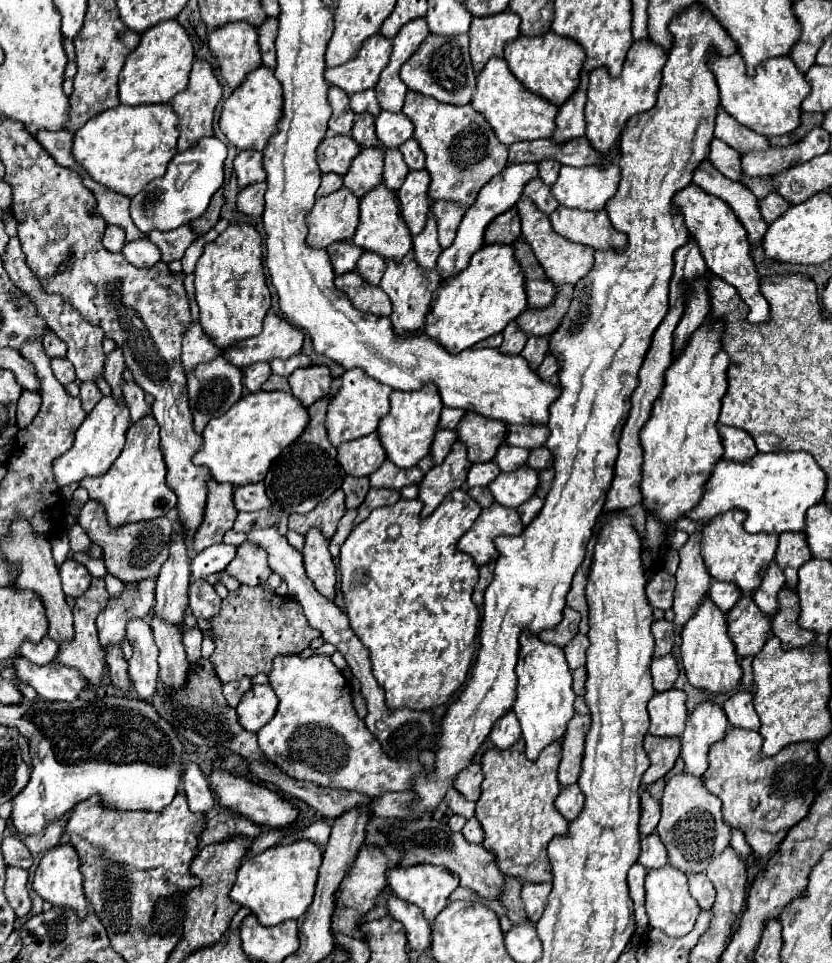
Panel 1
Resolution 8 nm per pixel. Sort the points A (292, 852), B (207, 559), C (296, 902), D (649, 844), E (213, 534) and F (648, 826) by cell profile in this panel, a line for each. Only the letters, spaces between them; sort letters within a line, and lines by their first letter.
A C
B
D
E
F

